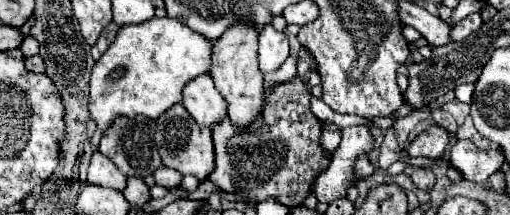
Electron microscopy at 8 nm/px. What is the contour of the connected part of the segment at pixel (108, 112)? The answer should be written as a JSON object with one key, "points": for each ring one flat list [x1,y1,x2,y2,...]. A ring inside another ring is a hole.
{"points":[[153,16,147,22,141,24,129,24,121,26,115,42,109,46,109,50,97,60,93,74,91,74,91,98,89,98,89,112,91,118,97,122,97,132,91,138,93,148,99,146,101,132,111,124,115,116,137,116,143,114,147,118,159,118,165,110,169,110,173,104,183,100,183,88,189,80,209,74,211,70,211,52,213,52,213,42,201,36,199,32,191,30,189,26,181,24,179,20,173,20,169,16,157,18]]}

